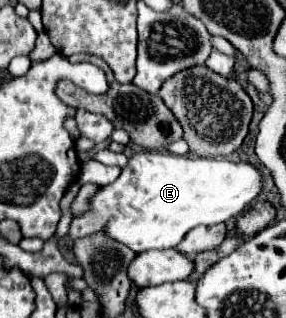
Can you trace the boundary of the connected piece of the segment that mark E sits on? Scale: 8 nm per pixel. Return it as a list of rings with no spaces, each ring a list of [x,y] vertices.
[[[142,151],[142,153],[136,153],[136,155],[132,155],[132,157],[128,159],[128,165],[122,169],[120,177],[118,177],[114,183],[110,183],[108,187],[98,189],[98,193],[92,197],[92,209],[90,209],[88,213],[84,213],[82,217],[76,217],[76,219],[72,221],[68,235],[70,235],[70,239],[74,241],[74,239],[80,239],[80,237],[90,235],[90,233],[94,233],[94,231],[106,231],[106,235],[108,235],[110,239],[116,239],[116,241],[124,243],[124,245],[130,247],[134,253],[144,253],[144,251],[150,251],[150,249],[172,249],[172,247],[176,247],[176,245],[184,239],[184,235],[186,235],[190,229],[194,229],[196,225],[222,223],[222,221],[228,221],[230,217],[242,213],[242,211],[260,195],[260,191],[262,191],[262,175],[260,175],[260,171],[258,171],[254,165],[250,165],[250,163],[244,163],[244,161],[234,163],[234,161],[228,161],[228,159],[202,159],[202,157],[196,157],[196,159],[194,159],[194,157],[186,157],[186,155],[184,155],[184,157],[178,157],[178,155],[162,153],[162,151]]]

